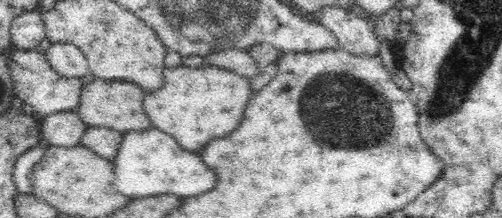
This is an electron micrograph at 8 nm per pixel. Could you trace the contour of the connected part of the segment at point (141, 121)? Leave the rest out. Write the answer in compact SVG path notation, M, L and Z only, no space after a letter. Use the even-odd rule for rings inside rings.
M89 76L89 84L83 90L81 106L75 110L87 127L107 128L119 132L145 132L154 126L143 108L145 91L138 85L125 81L110 81Z

